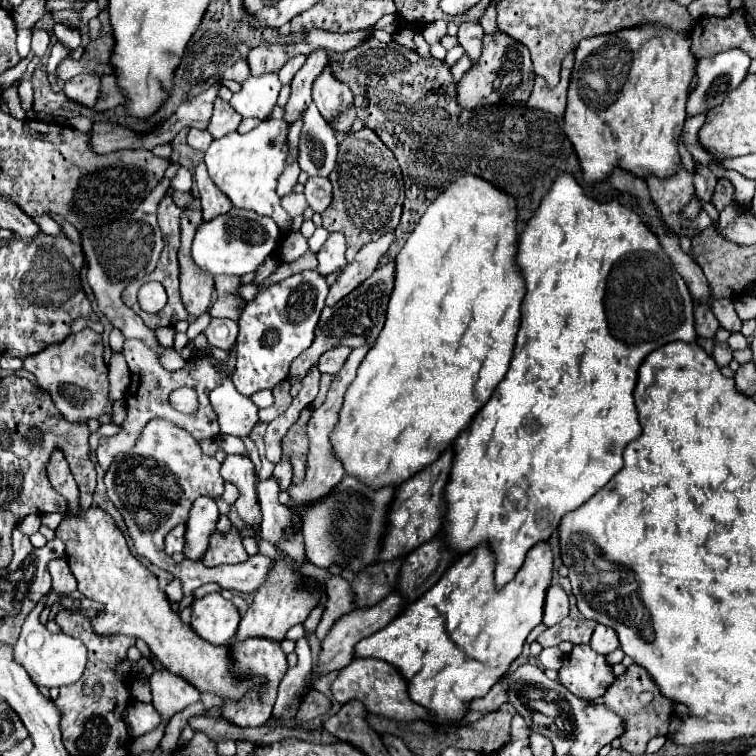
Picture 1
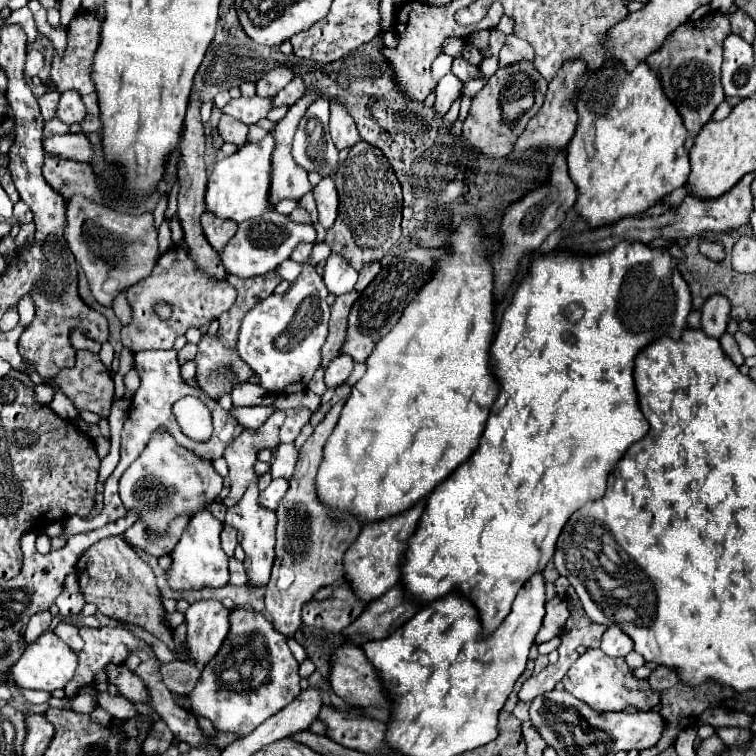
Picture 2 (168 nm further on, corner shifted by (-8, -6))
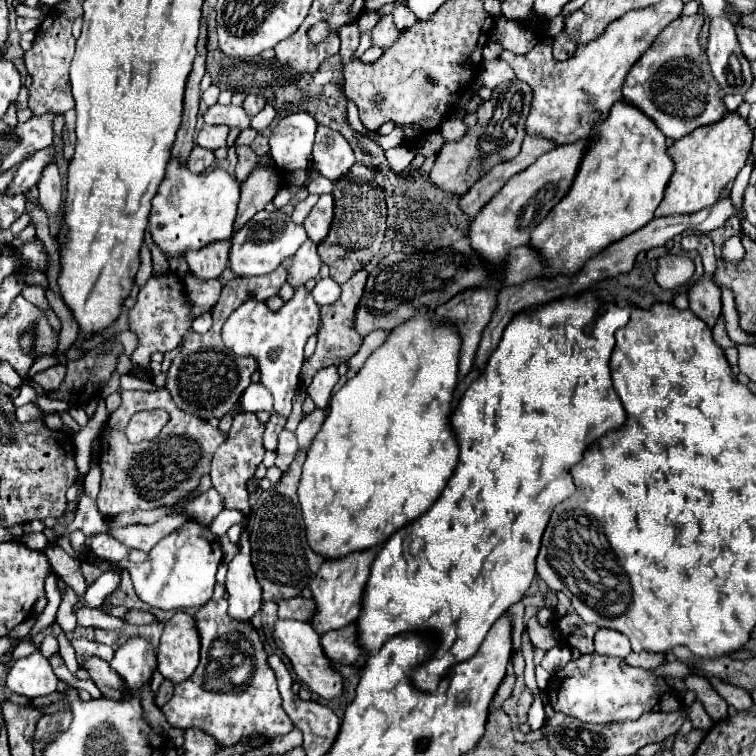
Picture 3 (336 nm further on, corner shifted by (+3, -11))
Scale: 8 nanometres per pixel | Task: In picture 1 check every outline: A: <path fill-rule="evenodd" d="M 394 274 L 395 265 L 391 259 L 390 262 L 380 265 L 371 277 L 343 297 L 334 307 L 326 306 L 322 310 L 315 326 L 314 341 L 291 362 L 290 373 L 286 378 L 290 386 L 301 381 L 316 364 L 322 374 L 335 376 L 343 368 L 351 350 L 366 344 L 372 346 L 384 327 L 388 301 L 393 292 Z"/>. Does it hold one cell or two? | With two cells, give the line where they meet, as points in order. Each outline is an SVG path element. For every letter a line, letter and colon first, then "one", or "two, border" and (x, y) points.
A: two, border (351, 349), (343, 344), (329, 348), (318, 359), (317, 363)

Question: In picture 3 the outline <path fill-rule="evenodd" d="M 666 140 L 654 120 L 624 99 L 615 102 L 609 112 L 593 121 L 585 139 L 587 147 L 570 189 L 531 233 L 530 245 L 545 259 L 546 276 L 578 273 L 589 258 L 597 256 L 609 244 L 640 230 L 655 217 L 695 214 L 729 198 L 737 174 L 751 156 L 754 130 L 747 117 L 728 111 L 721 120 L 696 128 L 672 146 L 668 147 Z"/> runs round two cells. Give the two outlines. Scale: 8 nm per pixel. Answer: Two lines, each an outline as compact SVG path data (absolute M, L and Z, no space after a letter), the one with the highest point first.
M624 99L615 102L609 112L593 121L585 139L587 147L570 189L531 233L530 245L541 252L541 257L545 259L546 276L558 273L571 276L578 273L589 258L597 256L609 244L640 230L655 218L655 210L675 172L674 160L668 155L666 140L667 137L657 128L654 120Z
M728 111L721 120L684 136L669 146L668 155L675 164L675 172L666 185L664 196L655 210L655 217L695 214L729 198L737 174L743 170L751 156L754 130L748 118Z

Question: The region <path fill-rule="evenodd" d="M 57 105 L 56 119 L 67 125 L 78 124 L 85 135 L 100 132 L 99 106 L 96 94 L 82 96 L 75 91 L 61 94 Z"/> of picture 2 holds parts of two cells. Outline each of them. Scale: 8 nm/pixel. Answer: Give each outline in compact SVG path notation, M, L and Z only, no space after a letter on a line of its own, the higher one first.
M65 91L65 93L61 94L58 104L56 119L60 119L60 122L73 125L83 121L86 110L82 95L76 94L75 91Z
M93 92L82 96L82 101L85 104L86 115L78 125L81 126L81 132L87 136L90 133L96 134L100 132L98 98L96 98L96 94Z

